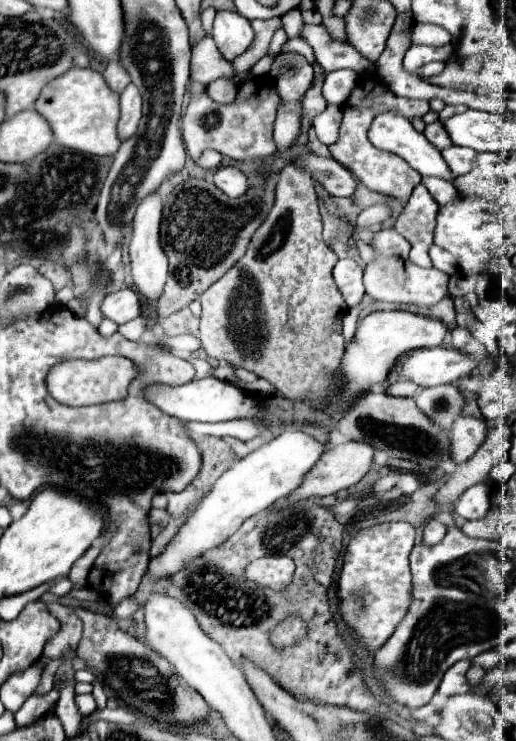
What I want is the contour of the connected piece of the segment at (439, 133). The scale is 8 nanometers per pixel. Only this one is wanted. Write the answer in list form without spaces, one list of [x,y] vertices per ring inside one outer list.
[[[440,120],[428,124],[426,130],[424,130],[424,136],[428,138],[428,142],[432,142],[432,144],[434,144],[436,148],[440,148],[440,150],[444,150],[444,148],[450,146],[448,132],[444,132],[444,124],[442,124]]]

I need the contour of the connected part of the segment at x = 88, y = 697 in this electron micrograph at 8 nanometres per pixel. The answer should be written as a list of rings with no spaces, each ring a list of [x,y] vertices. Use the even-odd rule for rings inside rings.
[[[82,694],[82,696],[76,696],[76,706],[78,710],[86,716],[90,712],[96,710],[96,702],[94,702],[94,696],[92,694]]]

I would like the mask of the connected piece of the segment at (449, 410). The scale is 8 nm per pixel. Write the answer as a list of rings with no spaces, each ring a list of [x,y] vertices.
[[[452,384],[422,388],[422,392],[418,392],[416,396],[416,402],[418,408],[426,412],[426,416],[432,418],[432,422],[440,424],[446,432],[452,428],[454,418],[460,414],[464,406],[462,394]]]

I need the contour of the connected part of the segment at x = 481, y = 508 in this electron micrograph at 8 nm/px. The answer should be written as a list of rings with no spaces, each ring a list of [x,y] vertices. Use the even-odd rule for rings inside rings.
[[[476,484],[468,488],[456,502],[454,510],[466,520],[480,520],[488,514],[490,508],[490,494],[486,484]]]

